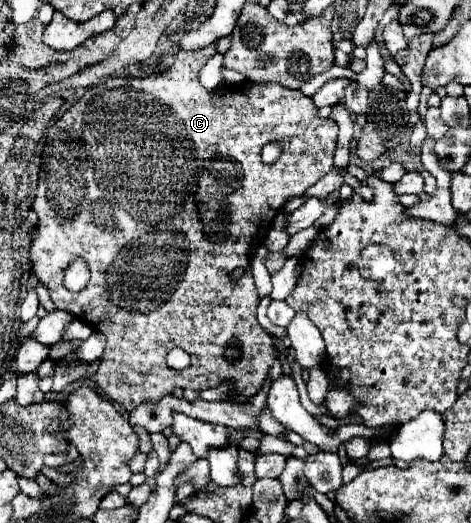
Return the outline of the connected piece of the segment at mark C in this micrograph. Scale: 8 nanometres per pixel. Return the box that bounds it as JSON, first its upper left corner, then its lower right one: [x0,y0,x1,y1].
[30,44,338,412]

